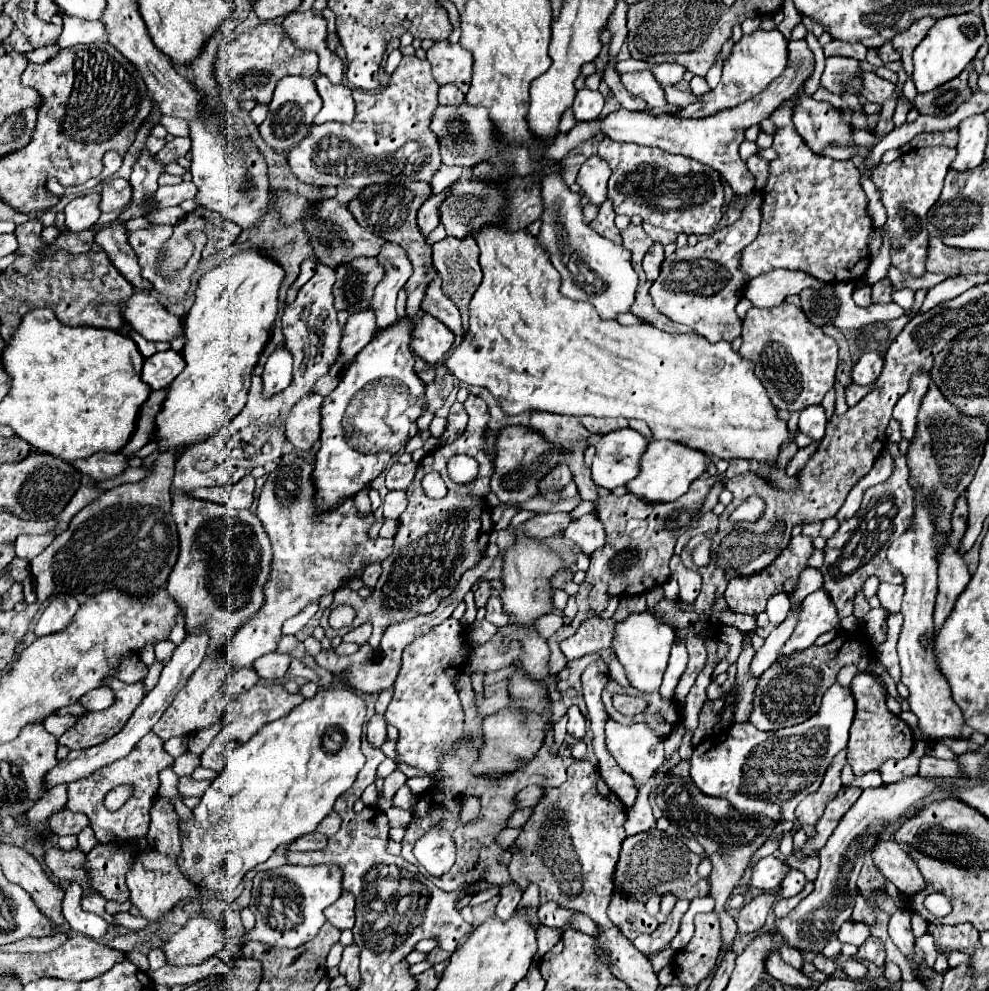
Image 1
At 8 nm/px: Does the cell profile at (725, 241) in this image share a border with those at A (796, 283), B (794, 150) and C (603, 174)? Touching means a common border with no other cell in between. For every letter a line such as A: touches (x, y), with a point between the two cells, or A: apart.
A: touches (744, 288)
B: touches (752, 240)
C: apart

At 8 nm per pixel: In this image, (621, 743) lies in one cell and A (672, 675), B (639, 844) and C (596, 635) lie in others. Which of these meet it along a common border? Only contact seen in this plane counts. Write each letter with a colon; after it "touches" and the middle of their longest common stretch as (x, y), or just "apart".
A: apart
B: apart
C: apart

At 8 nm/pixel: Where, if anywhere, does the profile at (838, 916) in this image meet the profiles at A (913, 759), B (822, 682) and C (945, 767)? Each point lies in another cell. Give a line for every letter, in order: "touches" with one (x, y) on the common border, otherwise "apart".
A: touches (901, 779)
B: apart
C: touches (925, 777)

